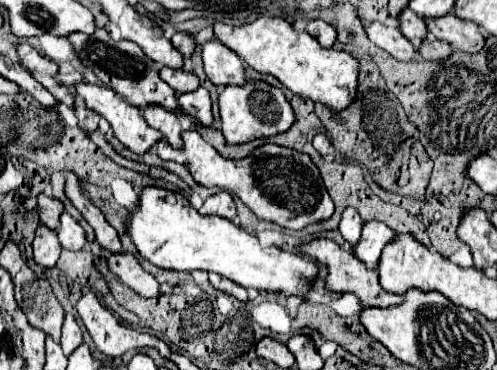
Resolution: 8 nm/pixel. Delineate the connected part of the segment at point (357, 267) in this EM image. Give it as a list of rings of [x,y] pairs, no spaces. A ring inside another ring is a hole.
[[[318,238],[318,240],[312,240],[310,244],[304,244],[302,246],[302,252],[308,254],[310,258],[318,260],[320,264],[328,266],[328,278],[326,278],[328,290],[334,290],[334,292],[354,292],[362,300],[362,304],[366,308],[388,308],[388,306],[398,306],[398,304],[404,302],[404,296],[386,292],[380,286],[380,280],[378,280],[378,272],[376,270],[366,268],[356,256],[352,256],[346,250],[342,250],[340,244],[328,240],[328,238]]]

